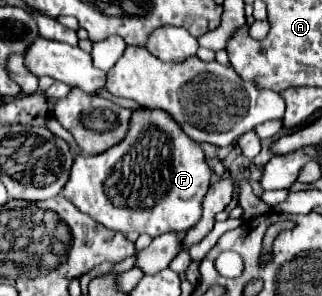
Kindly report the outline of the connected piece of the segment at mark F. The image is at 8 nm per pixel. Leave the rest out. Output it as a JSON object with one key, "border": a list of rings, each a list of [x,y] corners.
{"border":[[[134,109],[130,117],[130,127],[120,141],[112,149],[106,149],[100,155],[74,155],[74,165],[70,169],[70,179],[62,189],[62,195],[72,201],[82,213],[90,215],[104,227],[120,233],[148,233],[150,237],[158,237],[168,231],[186,233],[192,225],[200,221],[202,215],[202,199],[208,193],[212,171],[206,165],[204,151],[200,143],[188,139],[188,135],[168,117],[162,109]]]}

